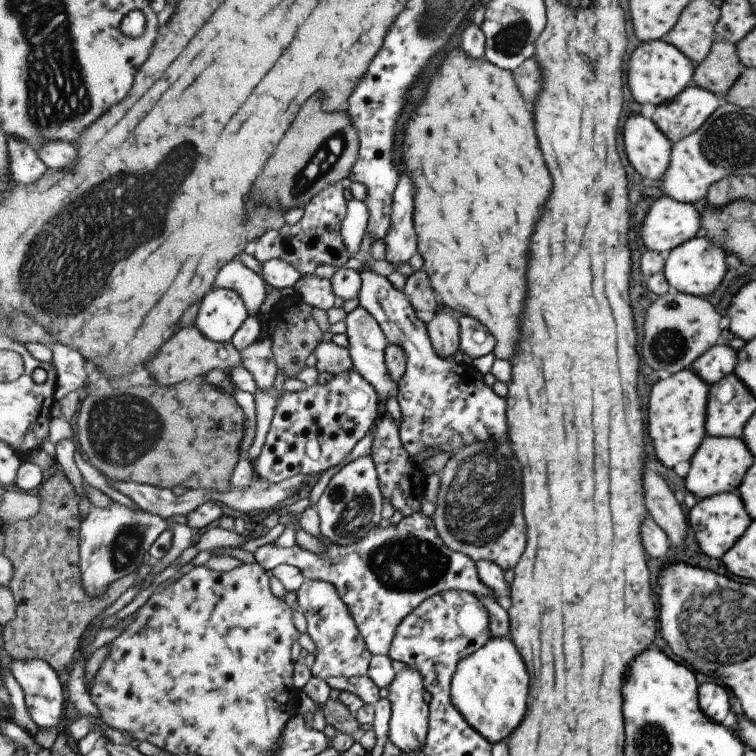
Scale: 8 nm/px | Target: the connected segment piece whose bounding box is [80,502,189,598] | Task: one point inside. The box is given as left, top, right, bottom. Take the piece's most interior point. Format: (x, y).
(113, 541)

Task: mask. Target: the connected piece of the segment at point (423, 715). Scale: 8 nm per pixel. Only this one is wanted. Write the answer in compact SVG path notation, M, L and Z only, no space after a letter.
M405 666L397 672L395 680L388 687L388 700L392 706L389 740L404 753L417 752L424 748L430 728L430 702L425 702L425 682L423 674L417 668Z

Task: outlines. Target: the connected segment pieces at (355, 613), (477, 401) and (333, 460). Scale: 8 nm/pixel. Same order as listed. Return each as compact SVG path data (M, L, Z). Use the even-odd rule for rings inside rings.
M422 512L404 516L400 523L387 528L377 526L351 546L317 540L323 547L320 555L297 545L277 548L270 544L258 548L254 558L265 570L294 565L305 580L318 579L333 584L374 656L389 655L398 627L430 597L453 590L479 596L495 595L480 580L476 563L467 554L451 550L439 536L432 516L427 517Z
M361 270L361 274L360 306L377 318L388 343L399 344L407 352L408 366L399 382L398 404L402 410L400 437L410 456L417 458L431 448L454 454L478 437L491 436L497 442L509 442L507 400L495 394L485 376L472 364L459 364L435 352L427 322L418 316L405 292L397 290L377 272Z
M353 369L335 375L324 386L317 384L303 392L283 391L265 447L255 462L257 478L279 483L301 474L320 476L341 464L381 418L379 403L377 390Z

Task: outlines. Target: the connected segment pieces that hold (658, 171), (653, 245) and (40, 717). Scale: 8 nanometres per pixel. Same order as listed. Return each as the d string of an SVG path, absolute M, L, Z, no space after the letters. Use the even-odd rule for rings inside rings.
M625 114L625 152L633 169L645 182L657 184L669 165L669 138L654 125L654 122L640 114Z
M661 196L649 206L639 236L649 251L669 254L679 244L700 235L700 222L700 207Z
M12 660L10 670L25 694L31 718L41 728L59 726L65 717L66 690L53 666L45 660Z

